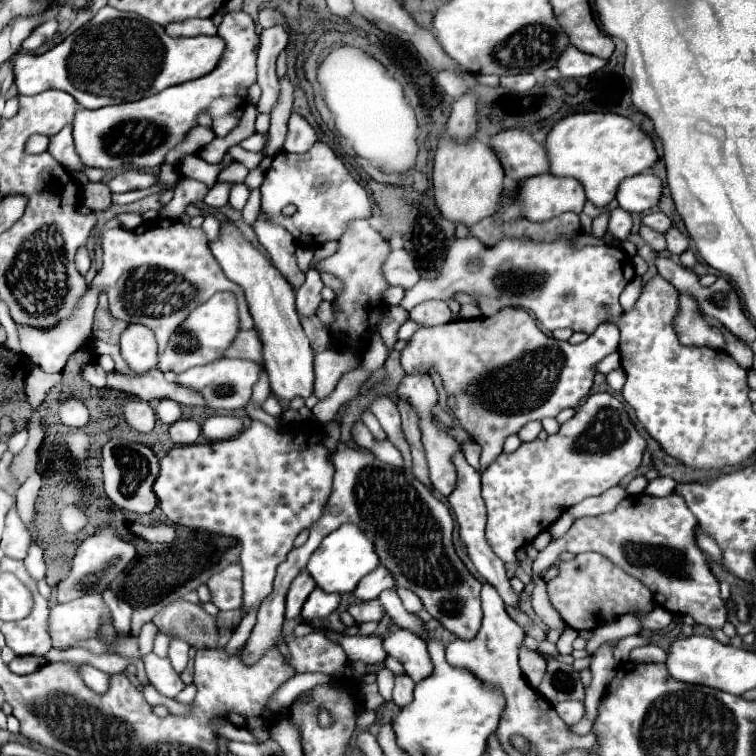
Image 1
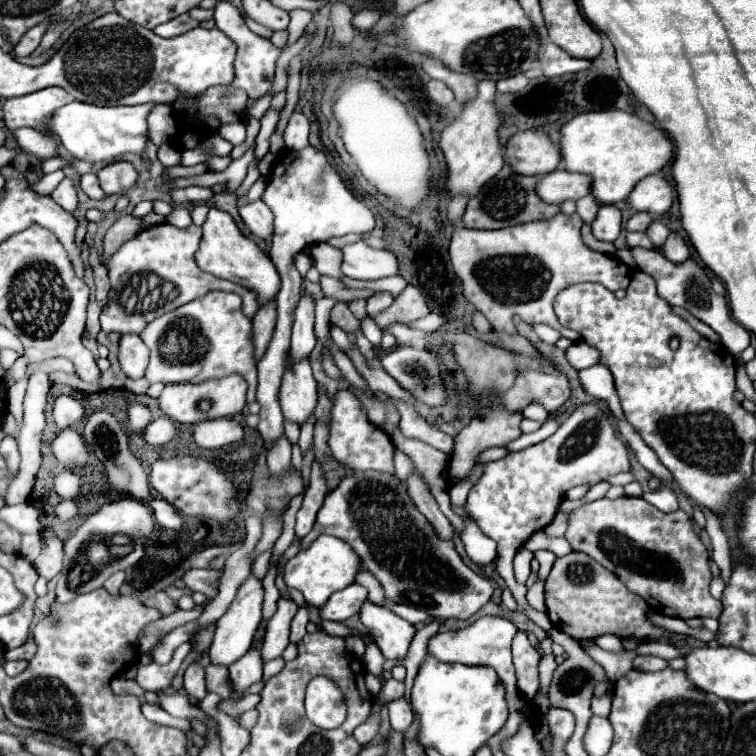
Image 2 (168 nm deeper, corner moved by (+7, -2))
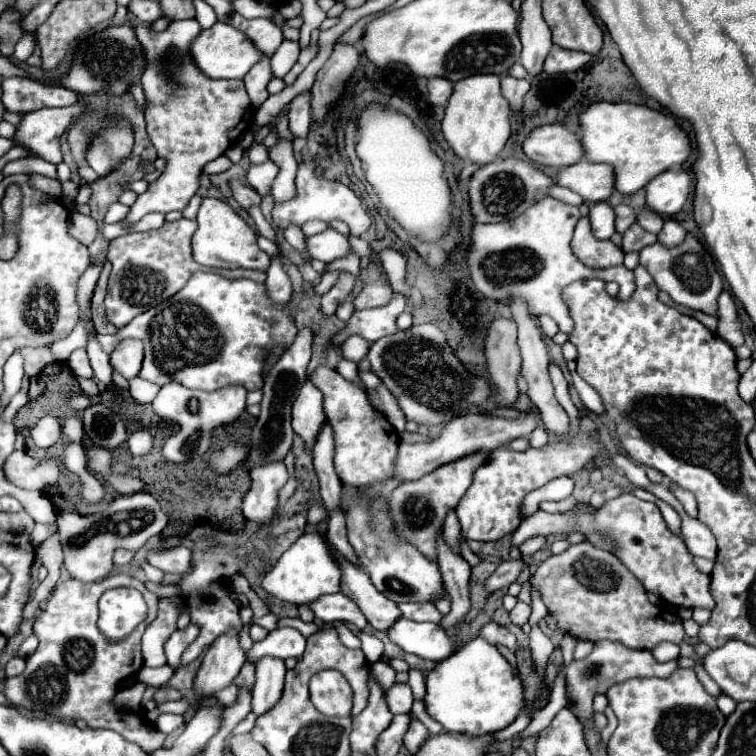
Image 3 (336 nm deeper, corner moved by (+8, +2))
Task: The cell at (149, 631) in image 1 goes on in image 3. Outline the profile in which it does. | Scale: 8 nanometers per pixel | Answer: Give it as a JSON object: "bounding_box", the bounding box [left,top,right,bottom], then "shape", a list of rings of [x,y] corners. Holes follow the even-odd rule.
{"bounding_box":[146,545,190,575],"shape":[[[178,545],[170,549],[150,549],[146,553],[146,561],[164,573],[184,575],[190,571],[190,555],[188,547]]]}

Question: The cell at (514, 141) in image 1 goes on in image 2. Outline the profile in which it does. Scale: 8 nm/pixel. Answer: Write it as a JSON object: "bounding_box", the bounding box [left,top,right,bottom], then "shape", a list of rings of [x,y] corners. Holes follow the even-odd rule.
{"bounding_box":[505,131,561,177],"shape":[[[519,131],[505,143],[505,161],[513,173],[535,177],[557,169],[561,153],[543,131]]]}

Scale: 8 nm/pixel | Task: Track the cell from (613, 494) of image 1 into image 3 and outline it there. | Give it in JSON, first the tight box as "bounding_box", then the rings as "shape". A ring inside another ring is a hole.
{"bounding_box":[520,537,546,555],"shape":[[[532,537],[532,539],[528,539],[528,541],[524,541],[524,543],[520,545],[520,553],[522,553],[522,555],[532,555],[532,553],[536,553],[538,549],[542,549],[544,543],[546,543],[546,537]]]}

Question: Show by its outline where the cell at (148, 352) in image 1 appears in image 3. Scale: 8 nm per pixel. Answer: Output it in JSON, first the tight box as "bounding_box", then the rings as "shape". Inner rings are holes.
{"bounding_box":[110,339,142,379],"shape":[[[124,339],[116,345],[116,349],[110,353],[110,363],[112,367],[126,379],[132,379],[140,373],[142,369],[142,343],[136,339]]]}

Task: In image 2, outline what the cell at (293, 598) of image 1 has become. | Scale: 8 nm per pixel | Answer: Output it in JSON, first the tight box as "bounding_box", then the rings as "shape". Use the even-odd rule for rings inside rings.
{"bounding_box":[263,599,297,661],"shape":[[[279,599],[277,601],[277,611],[275,615],[269,619],[267,623],[267,635],[265,635],[265,645],[263,645],[263,661],[281,657],[283,649],[289,643],[289,627],[291,627],[291,619],[297,613],[297,603],[291,599]]]}

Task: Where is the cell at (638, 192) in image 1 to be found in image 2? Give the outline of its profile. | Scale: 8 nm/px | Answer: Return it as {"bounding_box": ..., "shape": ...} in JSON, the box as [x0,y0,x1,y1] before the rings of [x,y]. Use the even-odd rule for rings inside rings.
{"bounding_box":[627,175,673,217],"shape":[[[649,175],[635,185],[631,195],[627,197],[627,203],[635,211],[647,211],[657,217],[671,207],[673,187],[661,175]]]}

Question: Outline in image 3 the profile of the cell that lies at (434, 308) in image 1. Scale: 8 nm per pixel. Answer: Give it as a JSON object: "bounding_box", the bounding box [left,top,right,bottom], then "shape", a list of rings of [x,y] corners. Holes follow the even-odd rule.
{"bounding_box":[354,263,394,309],"shape":[[[372,263],[366,269],[360,269],[360,281],[364,283],[364,289],[354,299],[356,309],[382,307],[392,299],[394,291],[388,283],[384,283],[382,273],[384,273],[384,269],[380,265],[372,265]]]}

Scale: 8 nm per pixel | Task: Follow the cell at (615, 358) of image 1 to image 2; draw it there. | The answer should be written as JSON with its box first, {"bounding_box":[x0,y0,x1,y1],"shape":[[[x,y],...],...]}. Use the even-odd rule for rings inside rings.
{"bounding_box":[567,341,601,371],"shape":[[[577,341],[577,343],[573,343],[573,345],[567,349],[567,361],[569,361],[577,371],[581,371],[581,369],[587,369],[587,367],[597,365],[597,363],[601,361],[601,353],[599,353],[595,347],[587,345],[585,341]]]}

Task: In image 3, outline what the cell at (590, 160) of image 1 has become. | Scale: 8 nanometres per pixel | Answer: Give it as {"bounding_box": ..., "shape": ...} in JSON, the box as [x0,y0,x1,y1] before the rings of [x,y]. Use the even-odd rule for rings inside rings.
{"bounding_box":[580,103,692,193],"shape":[[[592,103],[580,115],[580,125],[584,159],[592,163],[610,163],[616,173],[616,191],[620,193],[636,193],[644,189],[648,181],[668,171],[672,165],[686,163],[692,153],[688,133],[678,119],[646,105]]]}

